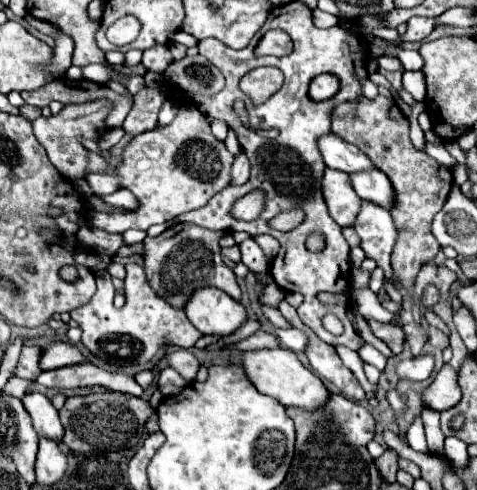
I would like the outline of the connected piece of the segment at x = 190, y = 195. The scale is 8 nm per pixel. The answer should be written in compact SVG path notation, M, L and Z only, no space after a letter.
M190 103L180 107L178 115L174 117L174 121L170 125L136 135L124 147L122 157L124 157L124 161L118 167L116 175L90 175L90 173L86 175L86 181L96 195L114 193L120 185L120 187L128 187L140 201L140 207L136 211L132 211L132 217L128 217L128 213L122 213L122 215L118 215L118 213L90 213L90 221L98 229L104 229L108 233L124 233L126 229L147 231L148 227L152 227L156 223L172 221L182 213L204 207L210 201L210 197L216 195L218 191L222 191L224 187L228 187L230 179L232 179L232 161L234 161L232 153L226 149L226 145L222 141L218 141L212 135L210 125L204 121L204 115Z

